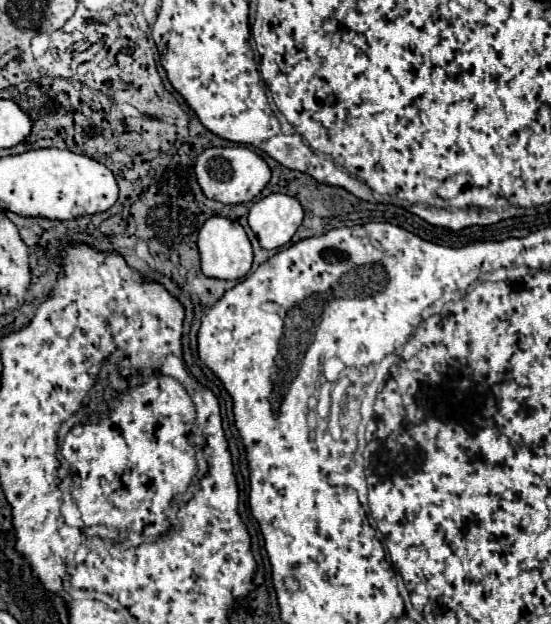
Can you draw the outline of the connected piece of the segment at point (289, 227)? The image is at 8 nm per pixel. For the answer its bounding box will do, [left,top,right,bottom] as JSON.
[248,194,304,250]

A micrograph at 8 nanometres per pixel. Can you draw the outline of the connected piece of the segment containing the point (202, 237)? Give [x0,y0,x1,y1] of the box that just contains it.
[198,216,254,280]

